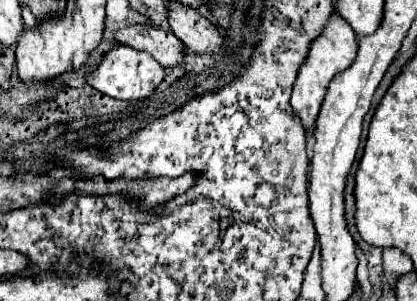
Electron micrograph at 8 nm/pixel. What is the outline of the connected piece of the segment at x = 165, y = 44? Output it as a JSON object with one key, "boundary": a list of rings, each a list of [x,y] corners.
{"boundary":[[[150,22],[120,28],[114,32],[114,38],[124,46],[148,52],[162,66],[176,66],[184,56],[180,50],[182,42],[172,32],[166,34],[164,28],[154,28]]]}

